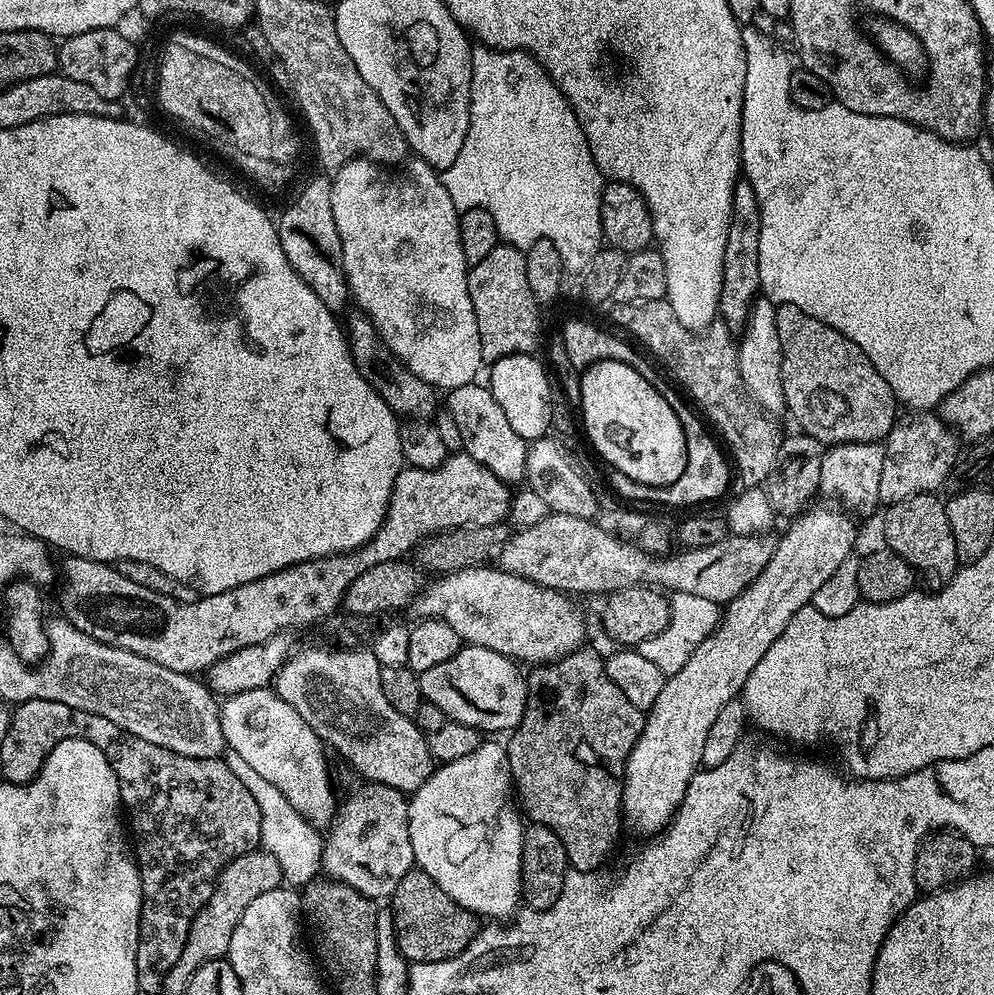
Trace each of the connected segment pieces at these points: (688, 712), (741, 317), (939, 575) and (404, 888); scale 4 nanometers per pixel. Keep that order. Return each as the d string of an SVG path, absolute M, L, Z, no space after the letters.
M843 507L836 508L816 508L805 510L791 521L792 524L781 535L776 542L776 549L770 558L770 562L766 562L766 568L758 574L758 578L754 578L754 582L750 582L750 586L746 586L746 590L742 590L726 607L723 609L720 622L716 629L707 636L699 646L694 649L688 656L684 657L684 665L682 670L671 673L665 679L662 686L662 694L658 694L658 702L652 708L649 708L644 718L644 729L638 738L638 742L634 746L634 750L630 750L630 758L626 762L626 770L624 771L624 810L622 820L625 825L628 824L636 832L656 832L652 834L663 833L664 829L672 823L673 816L680 808L682 798L686 794L686 790L692 781L692 775L701 767L700 759L702 758L702 749L706 747L706 734L710 734L710 726L714 726L714 718L718 718L718 710L722 710L722 706L726 706L726 702L737 699L744 691L744 684L750 678L750 674L754 670L754 666L758 666L758 662L762 662L762 654L766 654L766 650L770 650L770 646L774 646L774 642L782 634L782 630L786 630L786 626L790 622L790 618L794 618L794 614L798 610L809 607L812 602L812 596L818 590L818 586L822 586L822 582L826 582L826 578L830 578L830 574L834 574L834 570L838 570L838 566L842 566L842 562L846 562L848 556L853 555L856 544L856 524L857 521Z
M743 178L736 181L734 198L730 202L730 226L726 230L726 250L722 254L722 290L719 319L728 325L729 332L740 334L752 309L753 300L761 295L758 278L758 238L762 238L762 218L754 186Z
M918 494L914 498L906 498L897 504L889 504L884 511L884 540L887 551L898 554L912 565L918 573L921 581L925 580L929 584L927 587L932 590L944 588L951 582L958 571L958 561L956 558L956 547L954 546L954 534L950 530L950 518L945 501L939 500L936 494Z
M413 868L402 882L398 882L390 897L390 907L398 948L412 964L454 958L470 946L478 931L476 913L458 906L458 902L454 902L454 898L450 898L450 894L446 894L446 890L442 890L442 886L421 868Z

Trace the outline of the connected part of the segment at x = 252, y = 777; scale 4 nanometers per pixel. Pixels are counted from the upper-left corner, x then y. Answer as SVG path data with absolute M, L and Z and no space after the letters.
M228 750L223 753L222 759L230 766L230 770L234 770L234 774L238 774L246 790L250 790L250 794L254 794L258 802L258 810L262 814L260 842L262 848L278 860L283 883L288 886L303 886L317 879L321 871L320 859L324 849L324 836L321 829L308 823L306 817L290 806L286 795L282 794L273 783L266 782L241 755Z

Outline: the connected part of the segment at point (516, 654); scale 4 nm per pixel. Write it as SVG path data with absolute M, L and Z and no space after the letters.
M481 566L446 572L433 580L436 581L433 584L431 581L421 588L420 593L412 600L410 612L413 612L413 617L421 620L446 622L446 626L451 626L454 634L458 634L458 638L465 645L477 644L489 648L521 665L528 664L527 666L551 664L552 661L561 660L566 654L585 647L584 635L587 634L588 628L584 625L584 616L580 613L579 606L572 601L575 599L571 595L535 584L518 574L505 572L499 566Z

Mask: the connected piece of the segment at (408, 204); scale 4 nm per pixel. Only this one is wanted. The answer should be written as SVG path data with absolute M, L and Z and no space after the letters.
M357 158L346 162L341 168L335 169L331 181L330 206L334 210L334 226L338 226L338 238L342 238L342 266L348 279L348 290L354 304L356 300L355 307L370 318L370 322L376 327L376 333L380 335L384 345L410 371L418 374L418 378L422 378L422 382L432 385L437 390L451 390L473 383L479 377L476 375L480 372L480 364L482 365L484 355L478 338L478 318L474 318L474 306L468 289L470 266L466 262L466 254L462 254L460 213L457 212L454 202L450 202L450 194L446 194L446 186L440 180L437 169L430 167L425 160L419 158L409 159L399 170L389 170L372 160Z

